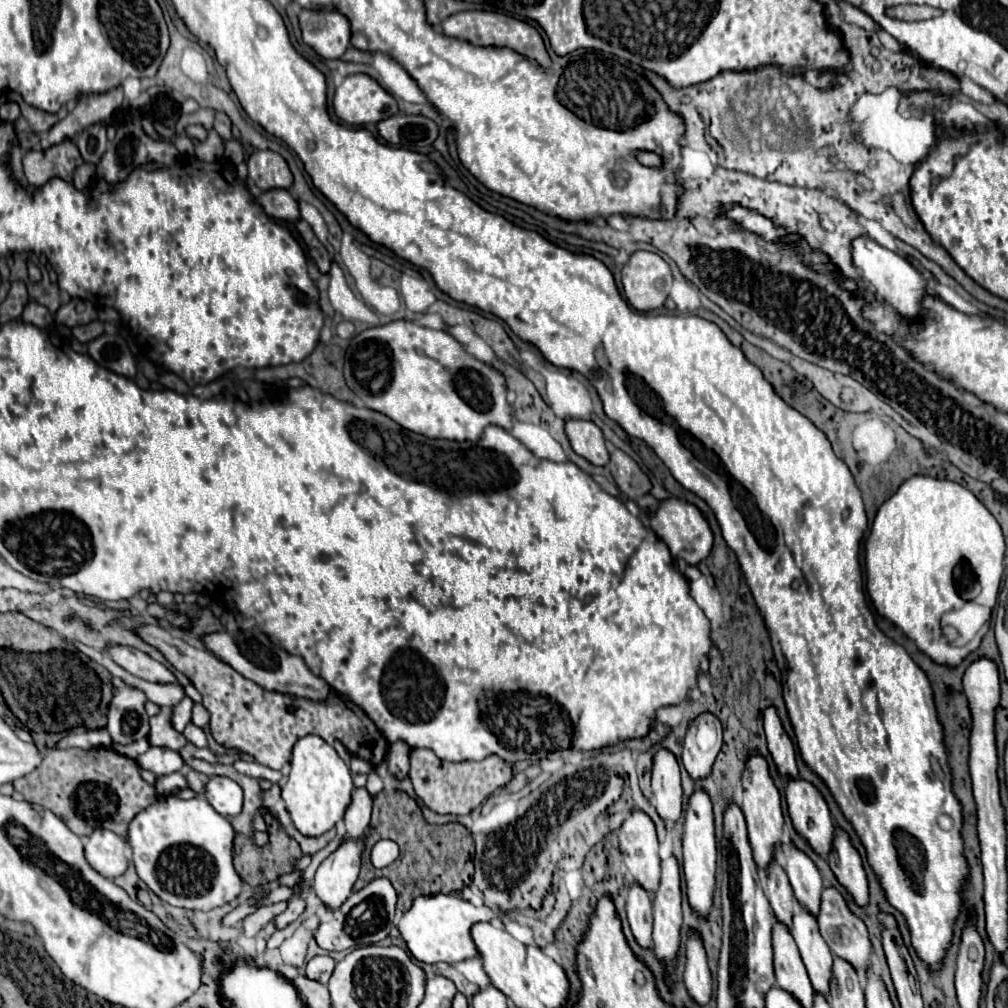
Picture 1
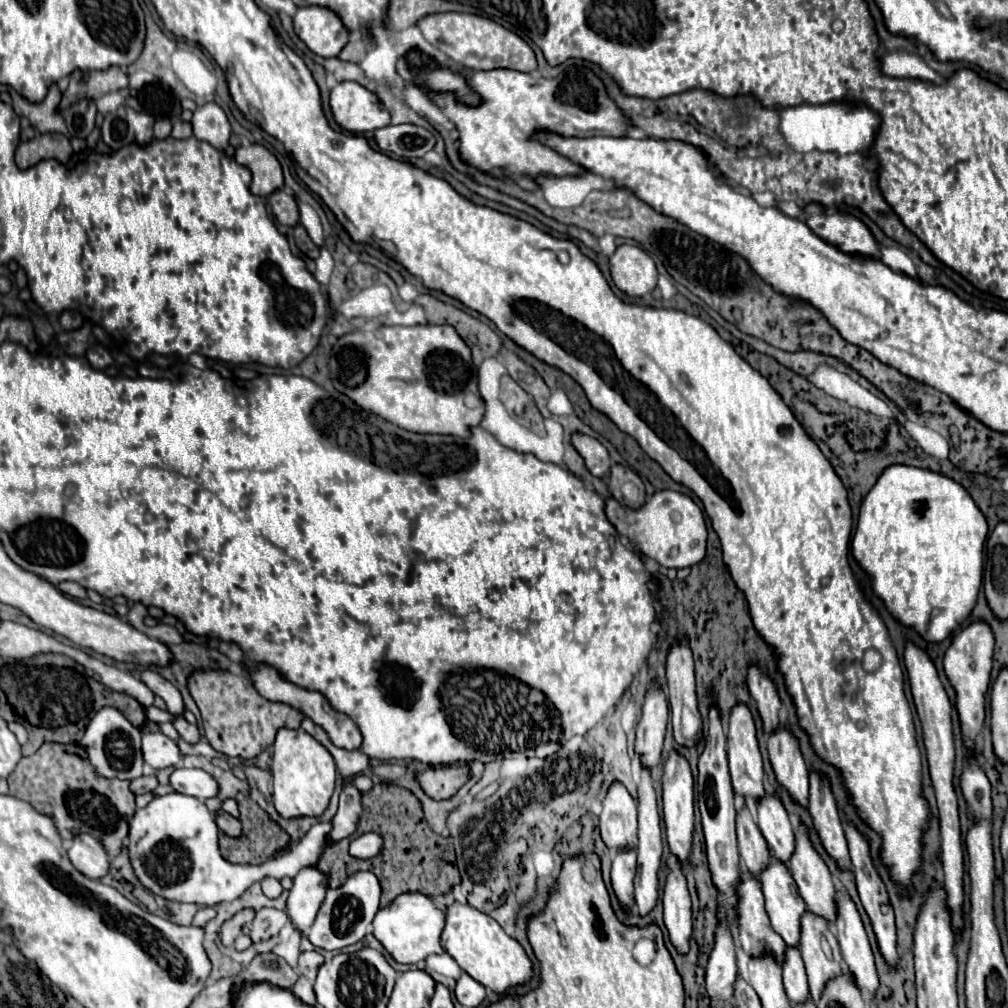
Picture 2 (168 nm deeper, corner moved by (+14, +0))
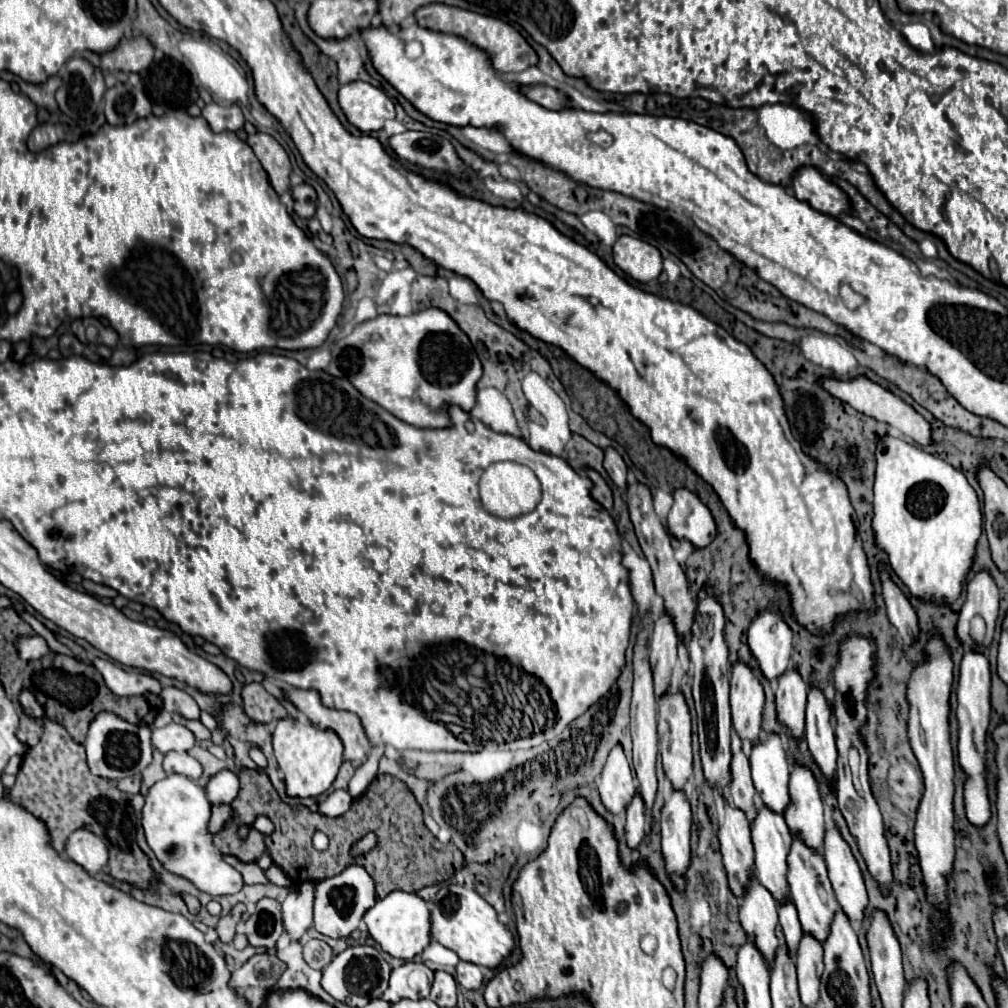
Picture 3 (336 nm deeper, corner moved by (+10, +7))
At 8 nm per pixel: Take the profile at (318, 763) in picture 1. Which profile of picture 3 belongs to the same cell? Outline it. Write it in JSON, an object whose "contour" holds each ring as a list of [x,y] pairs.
{"contour":[[[295,719],[277,721],[273,733],[273,749],[279,769],[285,775],[285,787],[289,797],[317,797],[325,793],[335,781],[343,763],[343,745],[333,731],[321,731],[315,725],[305,725]]]}

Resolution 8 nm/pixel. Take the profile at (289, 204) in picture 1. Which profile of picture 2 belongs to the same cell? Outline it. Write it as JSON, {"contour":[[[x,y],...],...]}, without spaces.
{"contour":[[[277,190],[273,192],[273,196],[267,198],[267,202],[273,206],[273,214],[283,226],[295,226],[299,222],[299,206],[293,196]]]}

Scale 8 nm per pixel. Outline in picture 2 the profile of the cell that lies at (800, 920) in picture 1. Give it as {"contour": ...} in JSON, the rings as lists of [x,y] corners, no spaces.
{"contour":[[[771,858],[769,864],[759,874],[765,910],[771,920],[773,930],[785,940],[785,944],[797,944],[801,938],[801,912],[805,912],[805,902],[793,884],[793,876],[777,858]]]}

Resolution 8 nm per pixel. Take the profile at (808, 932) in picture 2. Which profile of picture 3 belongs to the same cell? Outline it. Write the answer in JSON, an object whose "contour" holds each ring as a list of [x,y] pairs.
{"contour":[[[795,839],[787,861],[789,861],[789,875],[787,875],[789,893],[791,893],[793,905],[797,907],[799,921],[803,925],[803,933],[817,937],[817,941],[823,943],[825,937],[829,937],[829,925],[833,923],[833,917],[839,909],[839,903],[837,903],[835,893],[831,889],[831,883],[827,879],[827,867],[823,863],[823,857],[813,853],[801,841]]]}

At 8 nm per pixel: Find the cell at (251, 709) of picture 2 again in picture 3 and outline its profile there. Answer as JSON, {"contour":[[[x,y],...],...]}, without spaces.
{"contour":[[[249,683],[241,691],[243,711],[253,723],[271,723],[277,719],[285,719],[285,707],[263,689],[261,683]]]}

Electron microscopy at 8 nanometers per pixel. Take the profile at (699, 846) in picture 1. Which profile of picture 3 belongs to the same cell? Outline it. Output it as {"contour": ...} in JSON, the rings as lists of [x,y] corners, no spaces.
{"contour":[[[681,693],[677,695],[665,695],[657,701],[659,709],[659,725],[657,731],[661,735],[661,757],[663,757],[663,769],[667,779],[671,781],[675,791],[683,791],[685,785],[691,781],[693,775],[693,755],[691,755],[691,717],[687,703]]]}

